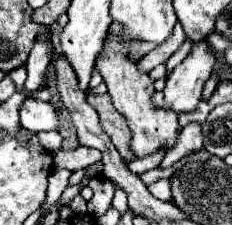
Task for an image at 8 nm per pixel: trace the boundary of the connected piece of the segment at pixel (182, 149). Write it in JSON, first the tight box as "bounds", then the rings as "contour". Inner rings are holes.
{"bounds":[161,123,203,169],"contour":[[[189,123],[187,127],[181,129],[181,137],[177,137],[175,145],[169,149],[165,159],[161,161],[161,169],[171,167],[175,161],[185,157],[189,151],[197,151],[203,147],[203,133],[201,133],[201,123]]]}

